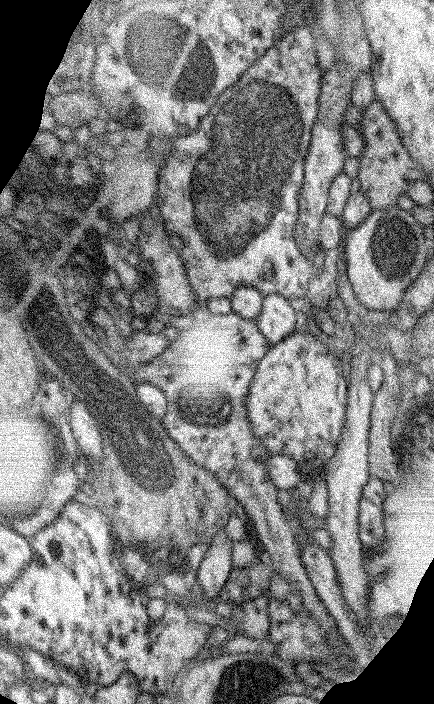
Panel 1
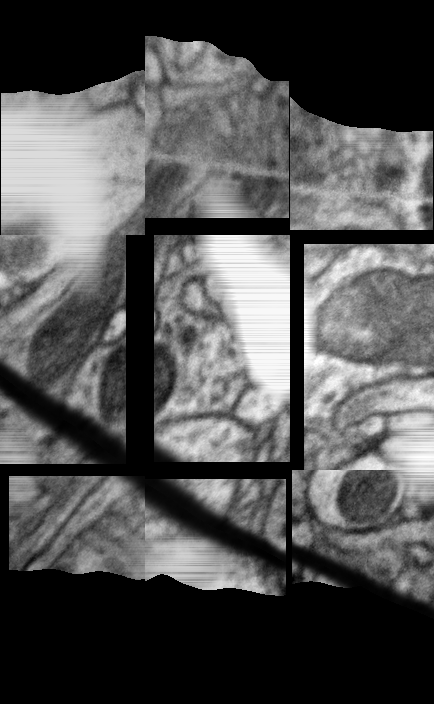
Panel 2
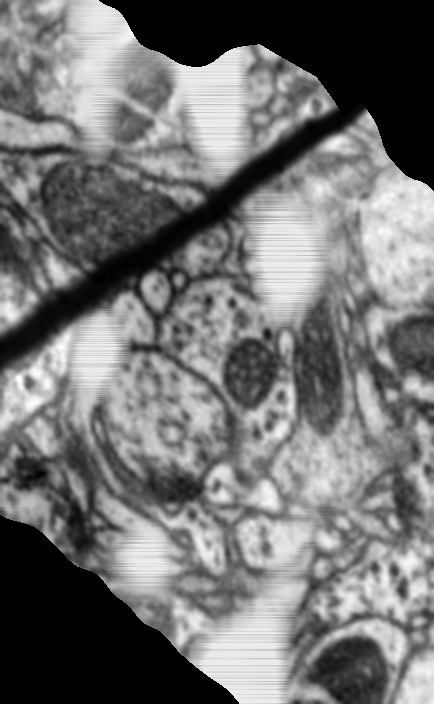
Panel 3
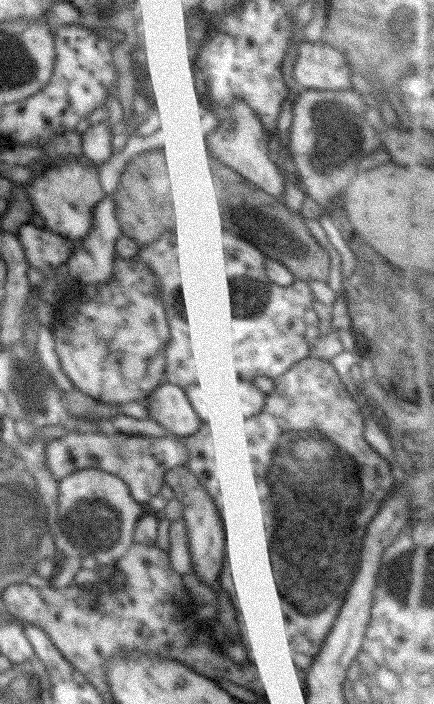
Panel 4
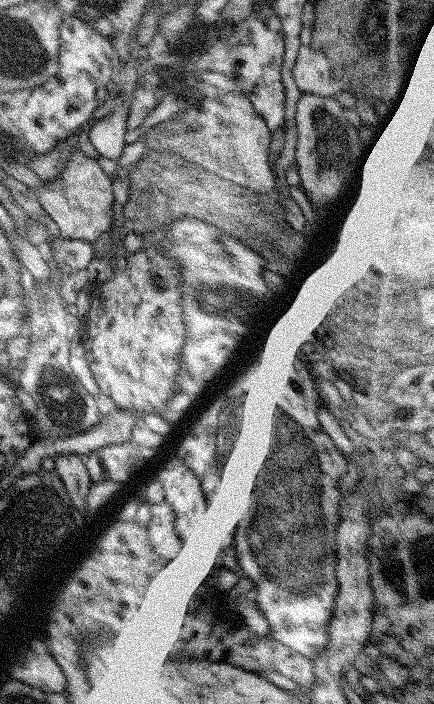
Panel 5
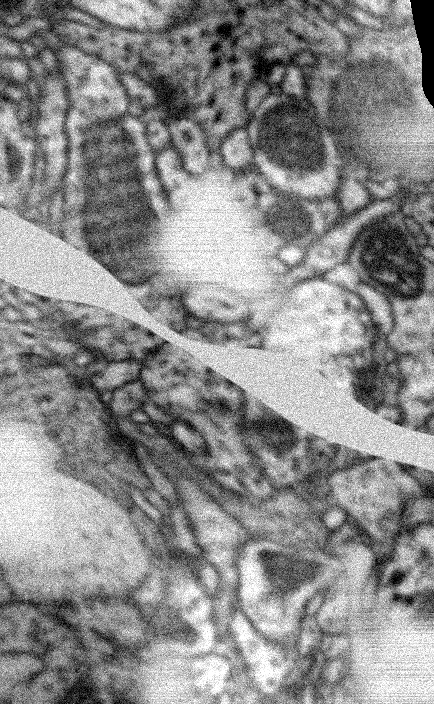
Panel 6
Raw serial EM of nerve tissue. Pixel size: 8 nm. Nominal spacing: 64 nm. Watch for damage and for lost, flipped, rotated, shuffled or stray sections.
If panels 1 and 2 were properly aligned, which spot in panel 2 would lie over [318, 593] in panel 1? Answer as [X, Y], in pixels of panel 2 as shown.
[60, 528]

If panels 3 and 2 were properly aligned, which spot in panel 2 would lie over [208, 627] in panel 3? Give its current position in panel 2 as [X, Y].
[70, 557]

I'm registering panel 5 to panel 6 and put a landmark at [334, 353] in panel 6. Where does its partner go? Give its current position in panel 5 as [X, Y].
[121, 318]

